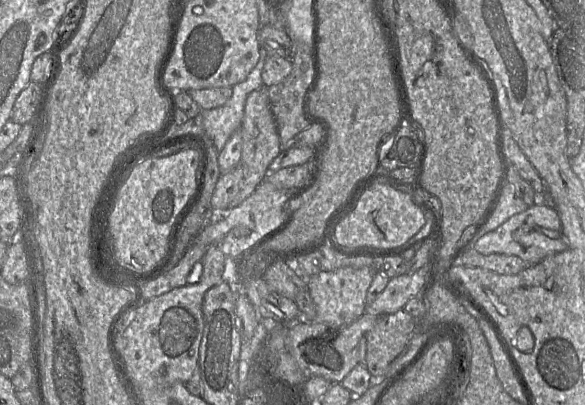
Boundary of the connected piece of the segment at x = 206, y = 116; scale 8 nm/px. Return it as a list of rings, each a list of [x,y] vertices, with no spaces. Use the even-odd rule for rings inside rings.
[[[260,46],[257,64],[245,80],[232,86],[230,99],[222,106],[201,109],[205,132],[219,152],[232,133],[241,127],[248,95],[263,86],[262,70],[267,56],[275,55],[268,55]]]

